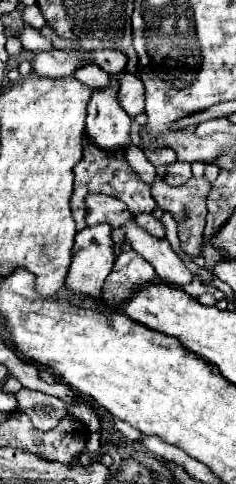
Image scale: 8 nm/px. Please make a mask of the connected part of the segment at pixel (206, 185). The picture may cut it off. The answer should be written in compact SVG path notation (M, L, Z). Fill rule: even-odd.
M155 176L155 182L151 184L151 196L155 198L157 206L163 208L163 210L167 210L177 220L177 232L179 232L181 248L189 256L197 256L201 252L203 228L205 228L205 216L207 216L205 198L207 198L209 190L211 190L211 182L205 176L203 178L191 178L183 186L169 186L163 176Z

